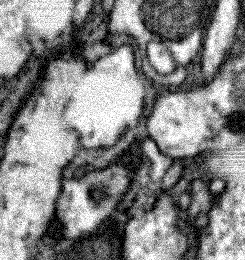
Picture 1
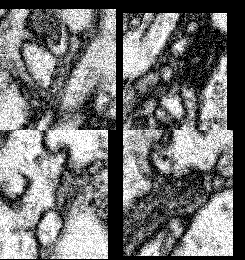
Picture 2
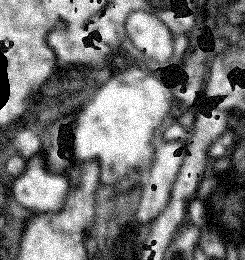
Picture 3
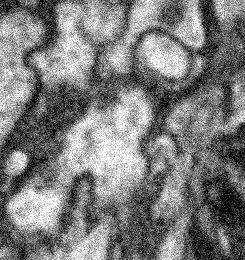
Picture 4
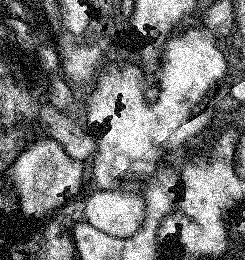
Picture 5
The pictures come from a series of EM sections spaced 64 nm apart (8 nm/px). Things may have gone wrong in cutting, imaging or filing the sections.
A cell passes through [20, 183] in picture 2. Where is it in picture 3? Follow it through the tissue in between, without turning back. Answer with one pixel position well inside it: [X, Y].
[37, 191]

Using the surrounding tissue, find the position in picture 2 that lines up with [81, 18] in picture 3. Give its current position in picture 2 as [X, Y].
[212, 156]

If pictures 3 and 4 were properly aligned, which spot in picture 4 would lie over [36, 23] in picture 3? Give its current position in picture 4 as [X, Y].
[18, 42]

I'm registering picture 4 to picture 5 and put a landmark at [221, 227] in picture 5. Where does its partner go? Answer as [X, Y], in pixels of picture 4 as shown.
[59, 26]

